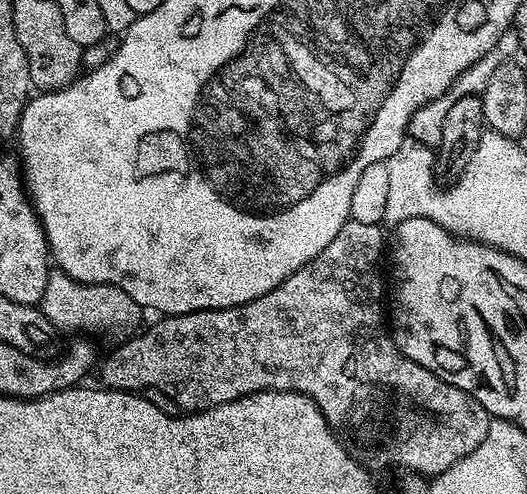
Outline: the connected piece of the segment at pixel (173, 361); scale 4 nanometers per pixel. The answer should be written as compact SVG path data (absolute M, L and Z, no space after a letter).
M349 218L342 226L342 230L338 230L338 234L334 234L334 242L330 242L330 246L326 246L326 250L322 250L322 254L318 254L309 264L302 266L294 274L290 274L290 278L286 278L286 282L282 282L274 290L262 294L262 298L229 308L211 308L205 312L187 312L181 316L164 316L157 319L160 320L157 324L137 331L135 335L128 338L133 338L133 340L125 339L123 341L125 344L121 348L114 349L105 360L103 357L98 368L98 373L100 372L101 378L104 379L101 380L103 387L115 388L118 392L135 392L137 394L148 390L144 388L153 388L154 391L169 396L180 407L177 409L188 414L204 412L207 408L234 402L238 398L249 396L255 392L297 392L312 399L322 410L332 431L340 437L345 445L351 446L363 457L369 469L388 468L393 464L396 468L402 468L401 470L407 470L409 473L416 473L427 478L450 470L450 466L454 466L454 462L466 458L478 446L478 442L482 442L482 438L486 438L490 417L488 411L473 396L450 386L450 382L438 378L430 370L418 366L418 362L406 358L392 340L389 325L386 323L386 276L385 273L384 276L380 273L380 259L383 256L385 259L386 256L386 240L384 244L382 229L380 224L367 224Z

